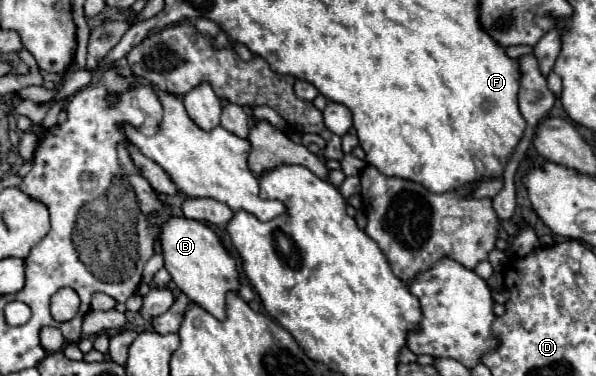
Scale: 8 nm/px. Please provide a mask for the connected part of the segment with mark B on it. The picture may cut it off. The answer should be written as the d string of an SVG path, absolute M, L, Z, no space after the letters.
M152 215L150 221L162 227L160 241L164 267L172 275L178 289L186 293L192 303L208 309L214 317L224 317L224 297L228 295L228 289L240 287L240 275L236 269L236 259L224 247L222 239L204 223L186 217L170 217L168 221L162 221L158 215Z

